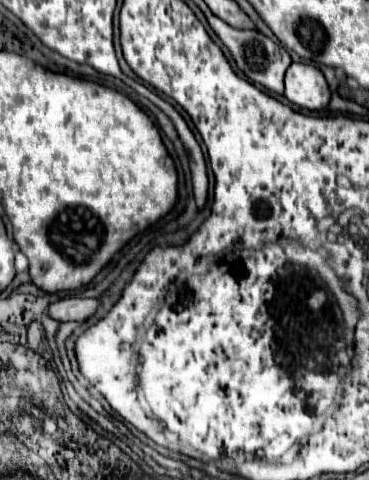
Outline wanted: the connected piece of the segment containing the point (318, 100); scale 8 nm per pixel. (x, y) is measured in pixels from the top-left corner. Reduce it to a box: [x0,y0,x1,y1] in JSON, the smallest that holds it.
[286,63,330,111]

